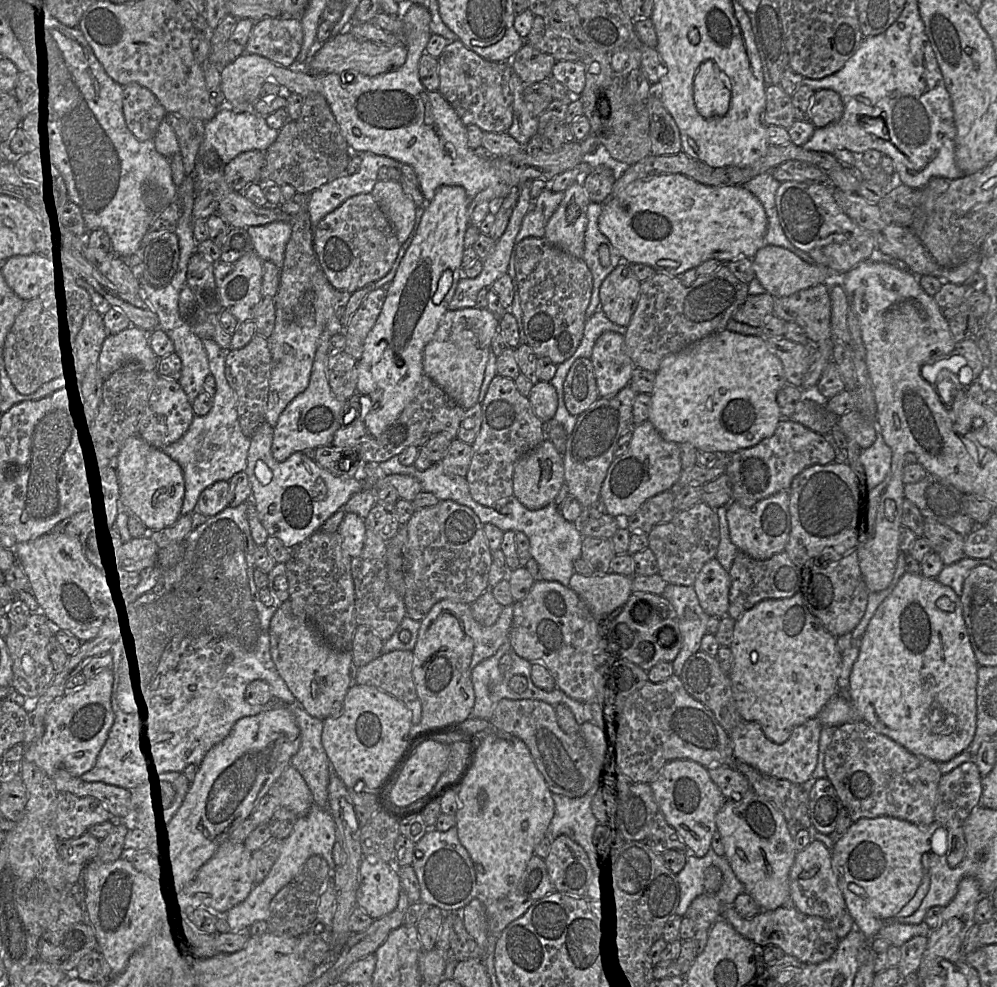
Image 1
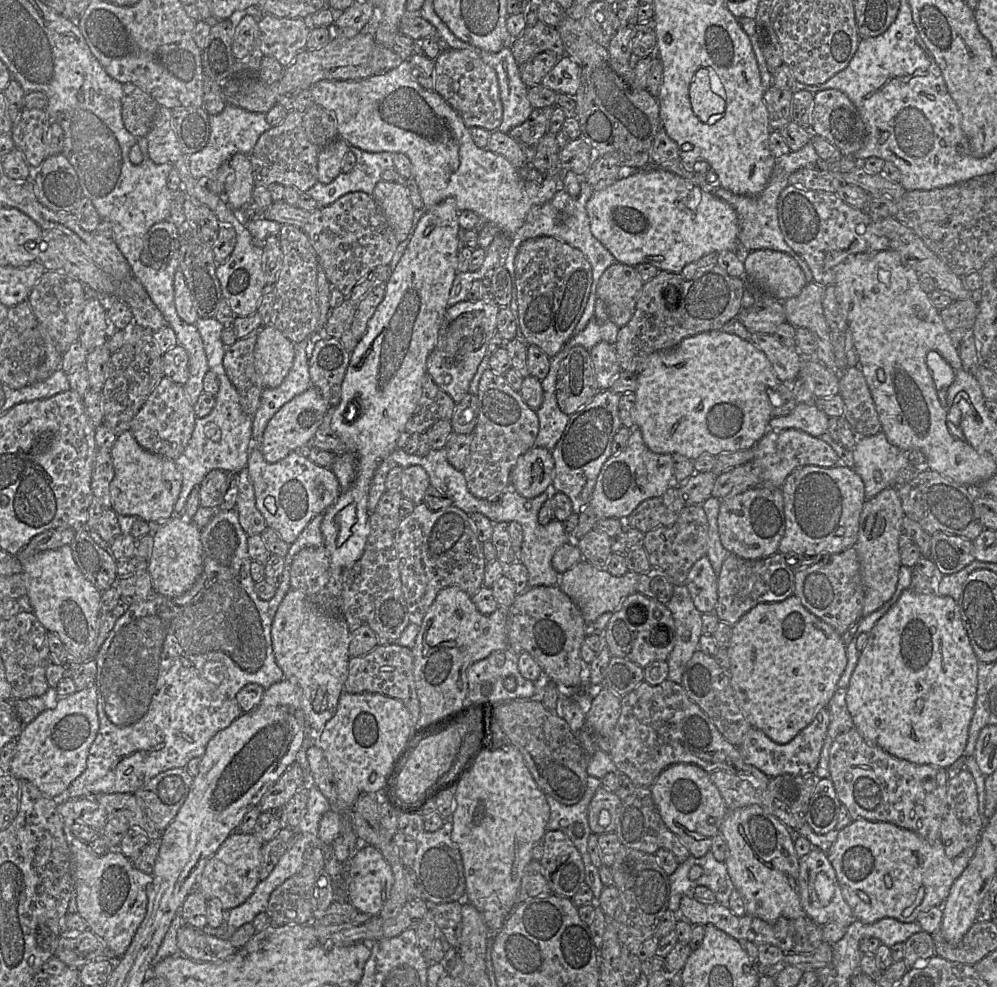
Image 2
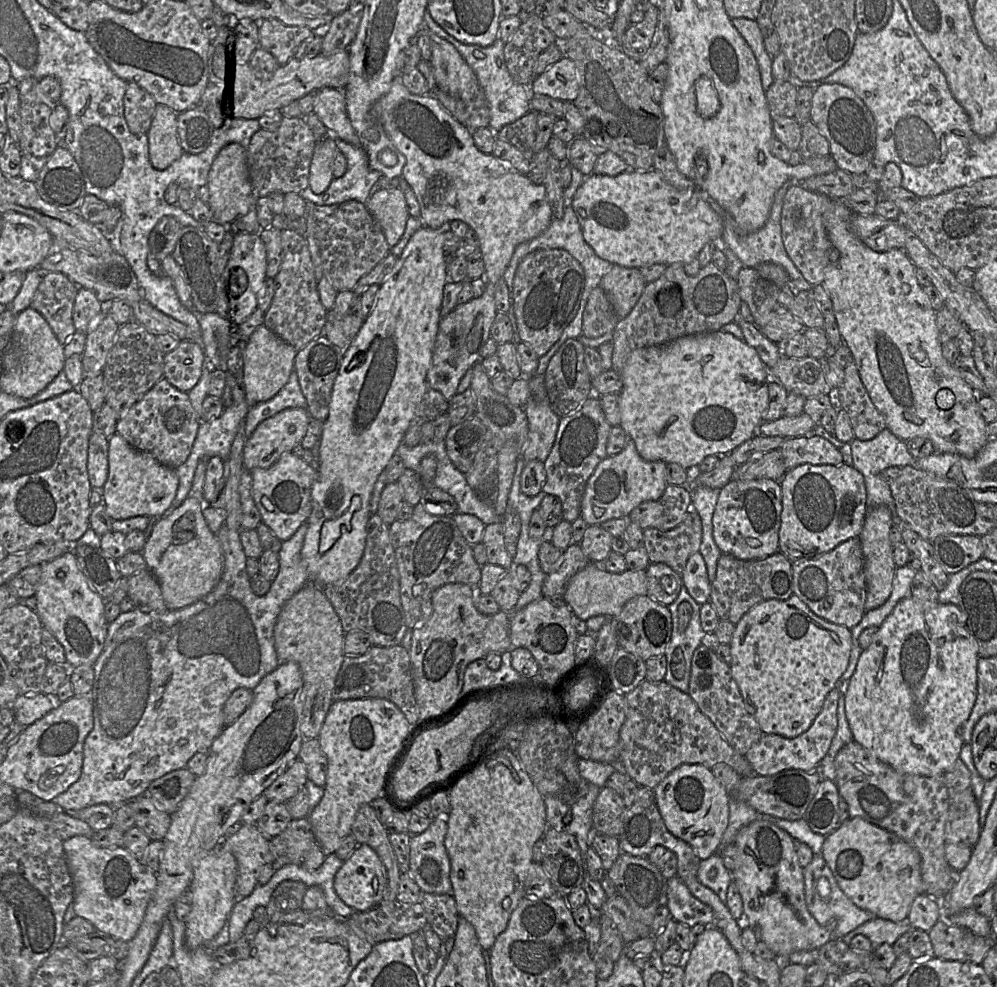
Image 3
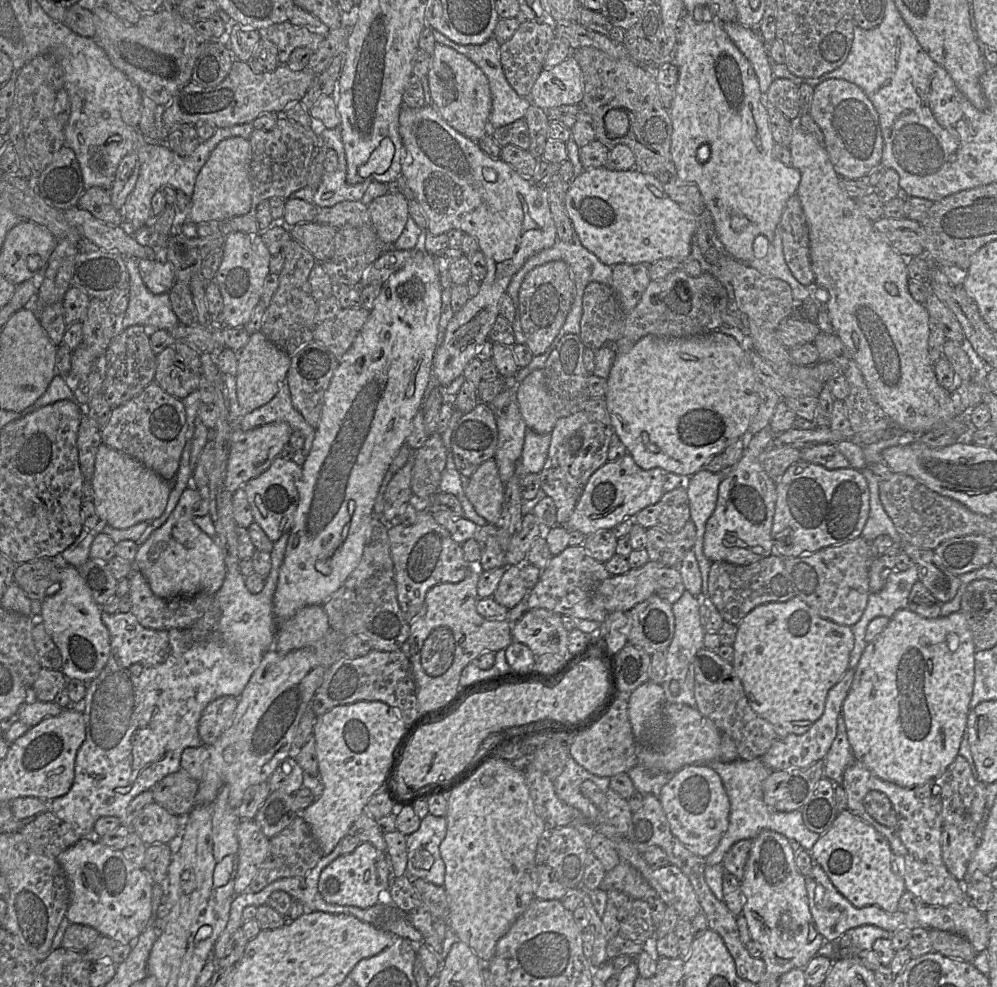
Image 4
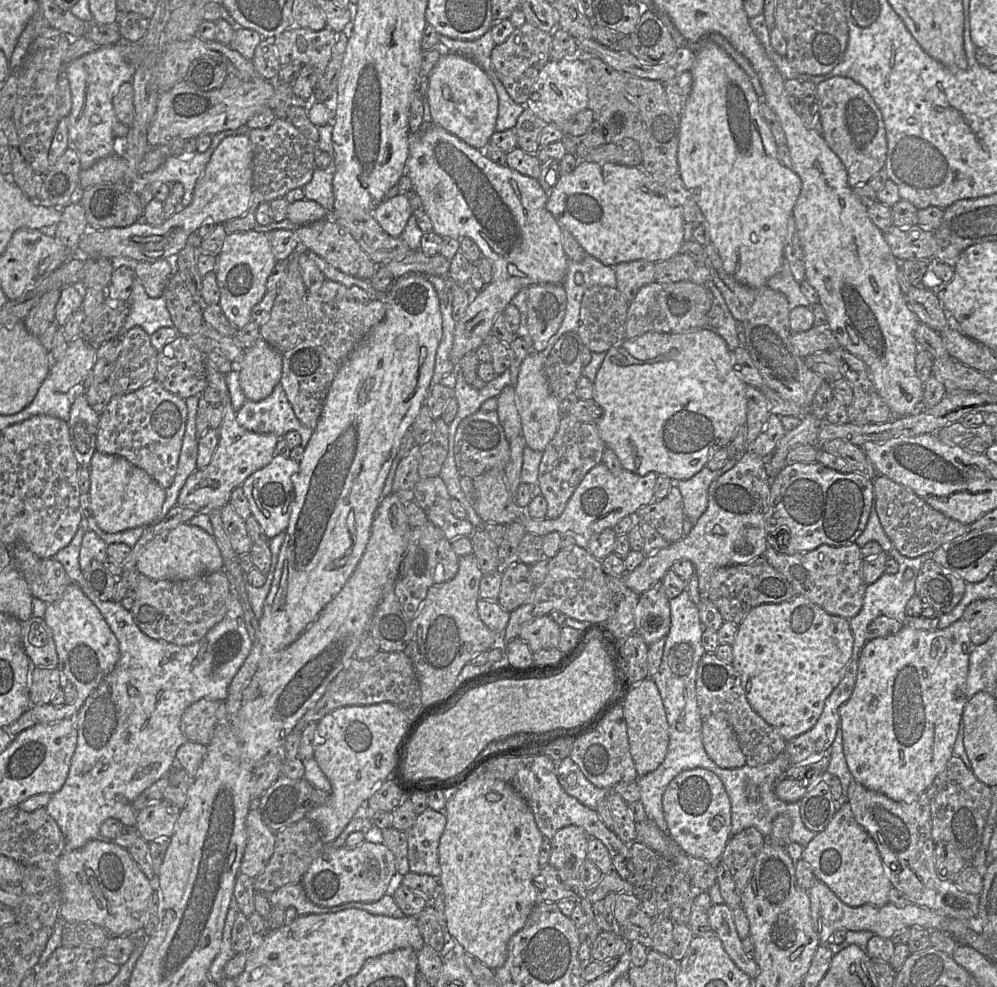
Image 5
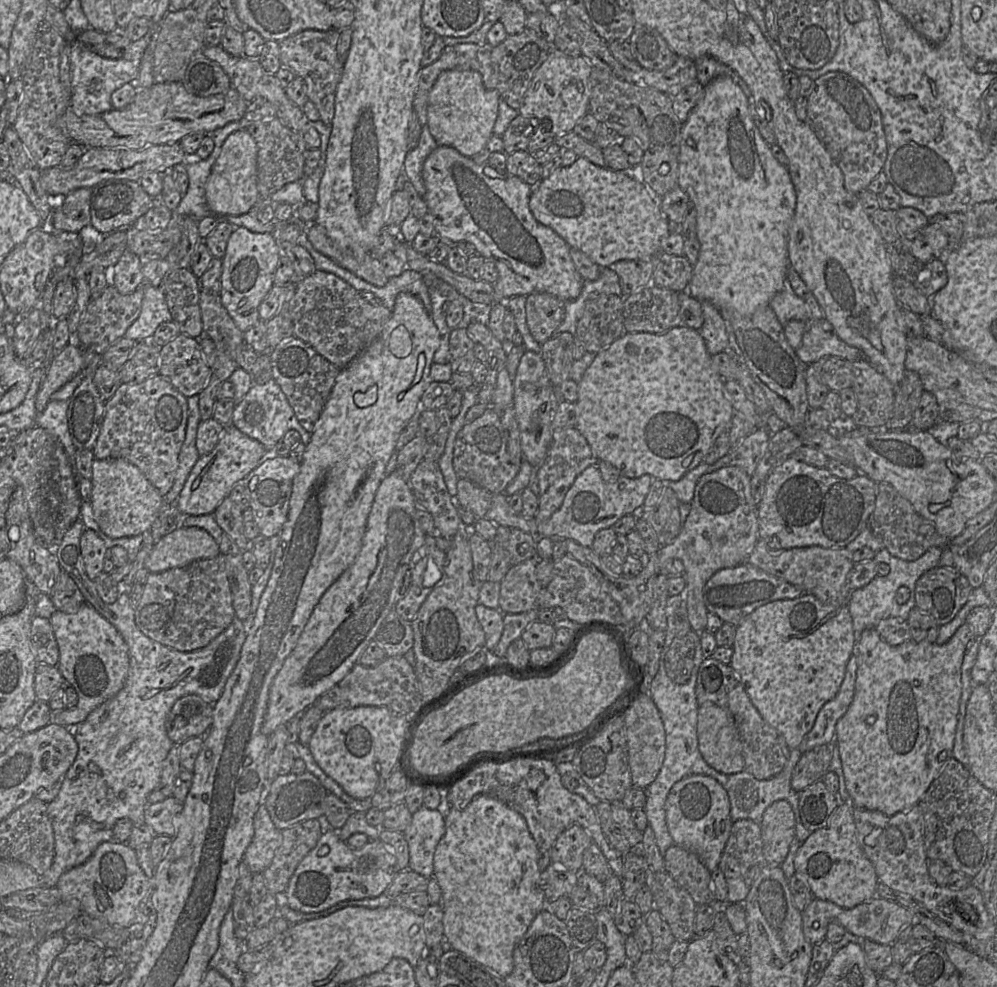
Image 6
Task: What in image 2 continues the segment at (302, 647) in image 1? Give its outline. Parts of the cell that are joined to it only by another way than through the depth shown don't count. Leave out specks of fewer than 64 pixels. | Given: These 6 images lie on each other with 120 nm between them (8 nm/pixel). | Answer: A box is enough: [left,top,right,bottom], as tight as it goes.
[271,588,350,744]

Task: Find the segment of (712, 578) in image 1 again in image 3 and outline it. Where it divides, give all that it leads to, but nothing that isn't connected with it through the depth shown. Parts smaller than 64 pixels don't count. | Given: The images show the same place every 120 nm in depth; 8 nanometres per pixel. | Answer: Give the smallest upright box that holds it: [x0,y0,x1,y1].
[681,552,711,605]

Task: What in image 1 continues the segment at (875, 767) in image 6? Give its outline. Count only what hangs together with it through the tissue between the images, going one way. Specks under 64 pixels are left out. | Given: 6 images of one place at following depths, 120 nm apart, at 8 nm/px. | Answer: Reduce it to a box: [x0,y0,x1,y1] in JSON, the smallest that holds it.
[847,572,979,763]

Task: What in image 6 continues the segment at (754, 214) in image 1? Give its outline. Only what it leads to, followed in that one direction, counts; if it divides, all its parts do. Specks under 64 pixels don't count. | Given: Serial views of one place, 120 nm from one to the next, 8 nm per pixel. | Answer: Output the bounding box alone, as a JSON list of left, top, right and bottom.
[530,157,670,268]

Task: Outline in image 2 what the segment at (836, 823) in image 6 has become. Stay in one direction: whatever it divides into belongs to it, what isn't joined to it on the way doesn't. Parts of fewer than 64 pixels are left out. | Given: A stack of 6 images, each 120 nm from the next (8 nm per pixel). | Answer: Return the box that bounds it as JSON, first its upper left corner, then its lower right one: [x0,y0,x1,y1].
[827,819,976,924]

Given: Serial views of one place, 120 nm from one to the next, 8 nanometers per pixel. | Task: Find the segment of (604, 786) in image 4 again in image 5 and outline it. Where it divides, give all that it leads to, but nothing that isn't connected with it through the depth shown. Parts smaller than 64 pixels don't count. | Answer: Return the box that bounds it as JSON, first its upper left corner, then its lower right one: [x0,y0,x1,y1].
[556,756,612,810]

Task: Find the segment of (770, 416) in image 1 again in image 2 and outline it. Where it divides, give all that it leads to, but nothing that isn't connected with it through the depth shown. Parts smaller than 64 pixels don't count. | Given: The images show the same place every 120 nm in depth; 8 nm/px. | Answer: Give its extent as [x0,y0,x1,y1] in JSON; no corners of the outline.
[631,330,782,460]

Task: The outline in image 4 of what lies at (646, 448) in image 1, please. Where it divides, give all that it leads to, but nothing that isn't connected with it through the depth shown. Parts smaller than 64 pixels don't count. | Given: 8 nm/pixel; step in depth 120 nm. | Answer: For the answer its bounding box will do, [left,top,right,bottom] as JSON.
[560,452,664,536]

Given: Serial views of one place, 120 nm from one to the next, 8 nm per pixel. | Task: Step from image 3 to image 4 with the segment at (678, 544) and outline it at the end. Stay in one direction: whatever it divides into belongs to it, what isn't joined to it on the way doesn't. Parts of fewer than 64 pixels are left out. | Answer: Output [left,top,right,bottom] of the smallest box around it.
[646,519,696,568]

